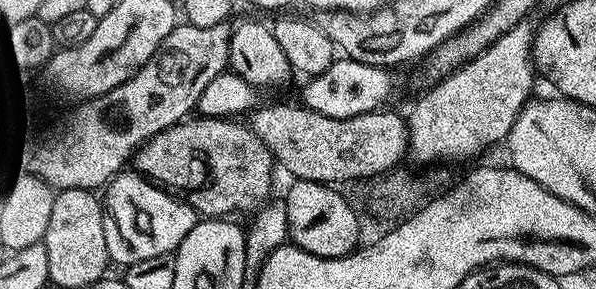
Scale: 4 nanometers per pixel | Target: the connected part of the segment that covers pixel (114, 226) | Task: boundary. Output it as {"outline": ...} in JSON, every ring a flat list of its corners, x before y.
{"outline":[[133,169,122,170,120,175,109,180,103,191,103,210,107,253,114,264,120,265,176,252,183,237,187,237,199,221,197,210,188,201,162,189]]}

